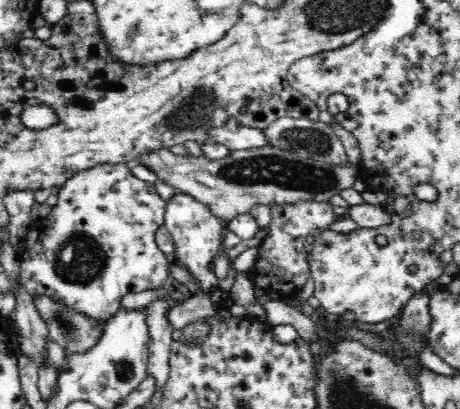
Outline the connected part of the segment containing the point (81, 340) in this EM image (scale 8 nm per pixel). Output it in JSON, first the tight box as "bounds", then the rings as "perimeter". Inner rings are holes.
{"bounds":[30,295,108,357],"perimeter":[[[31,295],[30,300],[36,308],[38,315],[46,323],[48,337],[52,342],[56,342],[64,350],[66,357],[76,354],[88,353],[99,341],[104,334],[105,325],[108,317],[95,317],[79,311],[77,307],[68,305],[63,301],[54,299],[51,295]]]}

